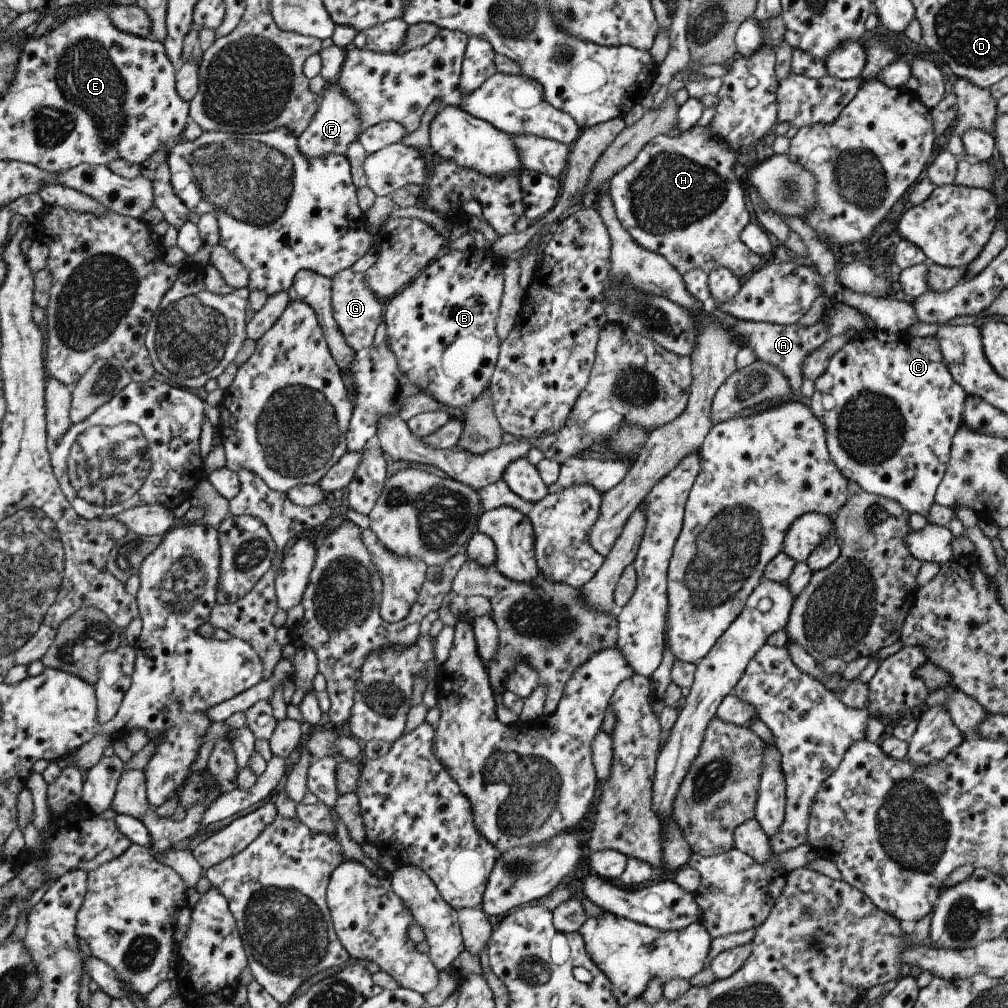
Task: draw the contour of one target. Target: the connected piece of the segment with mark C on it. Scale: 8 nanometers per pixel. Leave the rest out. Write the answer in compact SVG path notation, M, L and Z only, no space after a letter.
M865 330L861 334L856 334L850 338L829 358L829 364L827 364L825 372L814 380L814 392L810 397L809 408L813 416L816 416L824 426L827 454L843 478L857 483L859 488L868 493L898 502L901 508L909 514L920 514L925 517L929 512L929 508L931 508L931 504L934 503L937 485L941 482L943 474L945 474L951 438L955 436L955 432L957 432L957 428L961 423L961 412L963 412L965 398L967 398L966 392L957 382L953 382L947 366L943 364L936 336L912 337L909 336L906 330L898 331L897 333Z

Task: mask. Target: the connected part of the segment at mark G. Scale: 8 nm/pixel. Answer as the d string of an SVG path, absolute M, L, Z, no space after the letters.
M345 268L339 270L337 274L333 274L330 281L333 320L343 335L347 346L356 354L361 353L371 346L373 333L383 320L383 314L381 314L383 302L379 298L375 298L375 294L369 290L369 286L365 284L363 272L355 273L352 272L351 268Z

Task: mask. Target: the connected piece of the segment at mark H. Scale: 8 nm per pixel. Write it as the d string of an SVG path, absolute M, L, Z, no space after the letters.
M692 124L678 135L655 135L648 140L635 158L613 174L607 182L607 194L615 210L621 228L631 240L655 254L661 255L681 276L689 270L711 272L717 268L727 268L733 276L743 280L765 261L749 250L739 238L745 225L753 217L745 208L745 187L735 167L736 150L723 140L719 140L709 124Z

